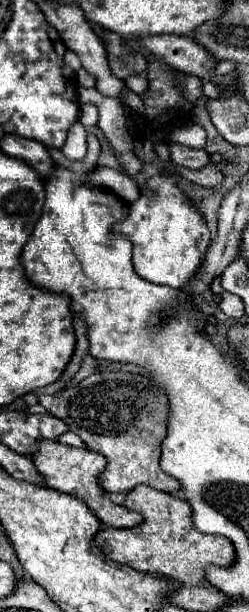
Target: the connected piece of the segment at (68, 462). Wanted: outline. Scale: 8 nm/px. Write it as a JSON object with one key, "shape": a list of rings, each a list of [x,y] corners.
{"shape":[[[40,440],[38,452],[32,456],[32,460],[34,460],[34,466],[38,468],[38,472],[44,476],[44,482],[48,488],[54,488],[58,492],[66,492],[66,494],[72,494],[72,496],[84,500],[94,510],[94,514],[98,514],[98,518],[102,520],[104,526],[132,528],[144,520],[144,518],[140,518],[138,512],[128,510],[120,504],[114,504],[112,500],[106,498],[106,492],[102,490],[102,486],[98,482],[100,472],[104,472],[104,468],[106,468],[106,458],[102,454],[96,454],[88,448],[70,448],[56,440]]]}

